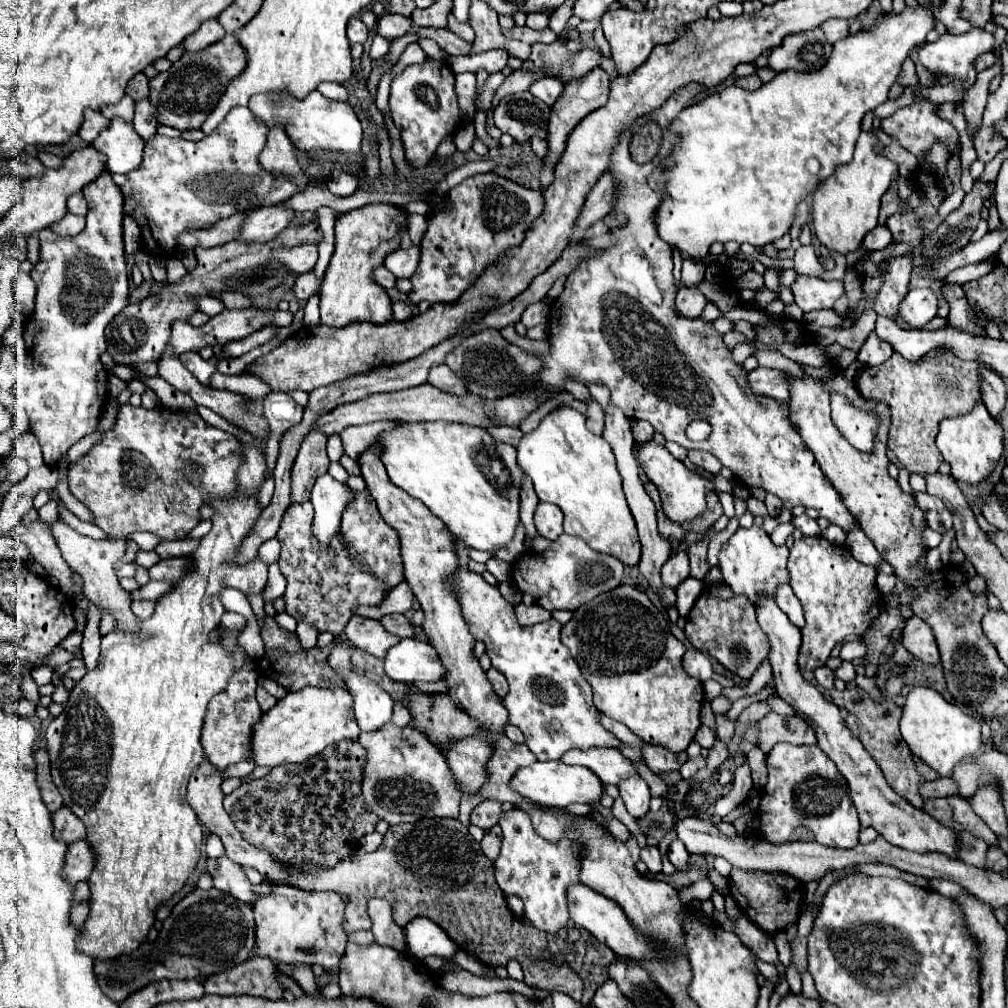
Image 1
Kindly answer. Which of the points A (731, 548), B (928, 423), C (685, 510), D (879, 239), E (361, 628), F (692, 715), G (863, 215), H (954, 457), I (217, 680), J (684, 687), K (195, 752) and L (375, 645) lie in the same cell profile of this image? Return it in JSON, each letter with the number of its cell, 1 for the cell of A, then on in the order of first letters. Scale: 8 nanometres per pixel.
{"A":1,"B":2,"C":3,"D":4,"E":5,"F":6,"G":7,"H":8,"I":9,"J":6,"K":9,"L":5}

